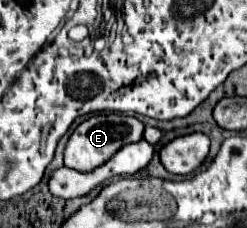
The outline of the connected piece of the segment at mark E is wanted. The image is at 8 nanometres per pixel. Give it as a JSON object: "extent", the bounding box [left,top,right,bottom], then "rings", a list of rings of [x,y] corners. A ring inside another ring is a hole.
{"extent":[65,112,143,172],"rings":[[[105,112],[105,114],[95,114],[81,122],[75,132],[71,134],[67,148],[65,148],[65,166],[79,170],[79,172],[91,172],[97,166],[105,164],[117,150],[121,150],[125,144],[139,142],[143,138],[143,122],[137,120],[135,116],[123,114],[123,112]]]}

